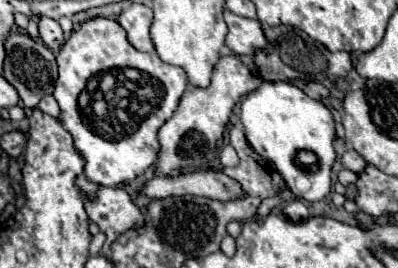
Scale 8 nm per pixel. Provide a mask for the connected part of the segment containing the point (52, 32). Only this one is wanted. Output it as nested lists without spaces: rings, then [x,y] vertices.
[[[46,18],[46,20],[38,22],[38,28],[40,28],[40,38],[44,40],[44,44],[52,52],[58,52],[60,46],[64,44],[64,32],[62,32],[60,24],[56,20],[52,20],[52,18]]]

